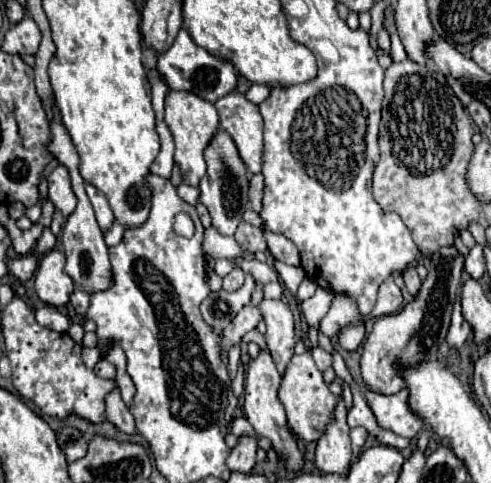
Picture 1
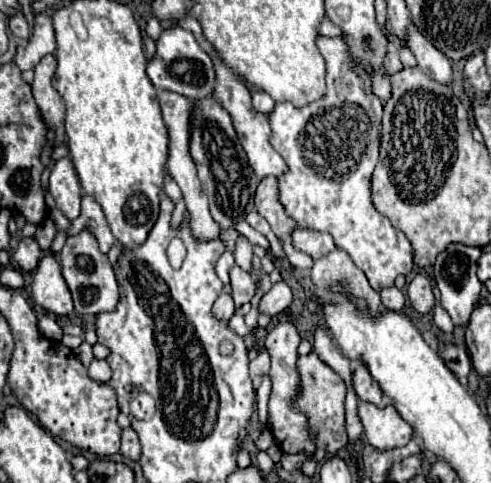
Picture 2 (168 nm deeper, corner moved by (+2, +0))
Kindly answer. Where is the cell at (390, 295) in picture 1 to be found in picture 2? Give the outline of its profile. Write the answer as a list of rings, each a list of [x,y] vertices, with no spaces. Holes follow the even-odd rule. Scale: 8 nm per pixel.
[[[391,286],[391,288],[383,288],[381,290],[381,302],[387,310],[401,310],[405,304],[405,296],[399,288]]]

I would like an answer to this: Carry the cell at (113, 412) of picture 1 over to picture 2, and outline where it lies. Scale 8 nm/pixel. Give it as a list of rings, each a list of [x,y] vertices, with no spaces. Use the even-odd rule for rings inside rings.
[[[127,428],[123,430],[123,436],[121,436],[121,454],[133,462],[139,460],[141,456],[141,444],[139,444],[139,438],[135,436],[135,430]]]

